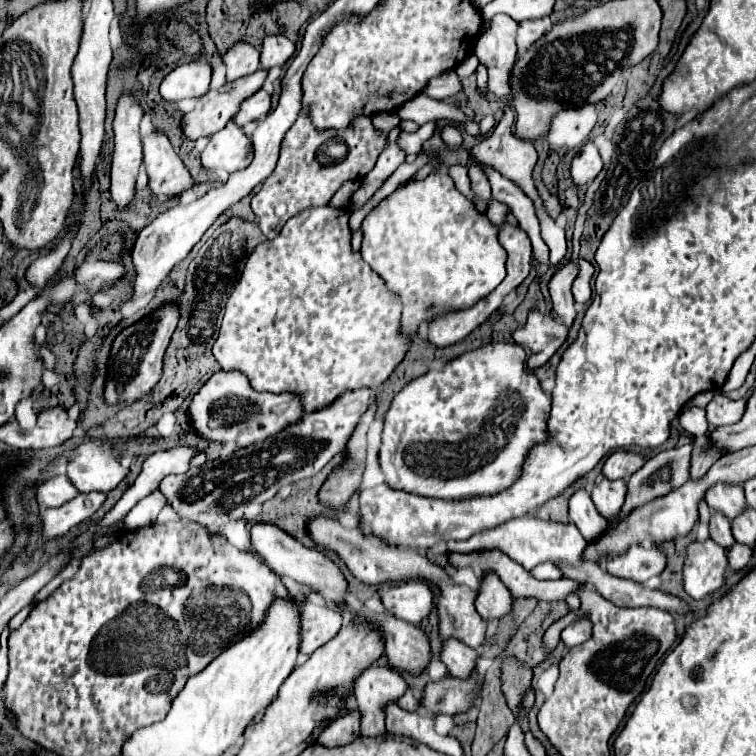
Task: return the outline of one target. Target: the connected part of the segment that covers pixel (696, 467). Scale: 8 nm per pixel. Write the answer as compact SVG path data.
M709 426L707 434L697 436L695 444L693 444L693 454L691 454L691 480L695 478L703 478L703 474L709 470L709 466L713 466L721 456L725 456L727 452L717 448L715 442L711 440L711 432L715 428Z

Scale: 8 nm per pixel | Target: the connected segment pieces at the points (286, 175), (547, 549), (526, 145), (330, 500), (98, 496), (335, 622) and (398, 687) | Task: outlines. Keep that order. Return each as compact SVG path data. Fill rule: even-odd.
M301 114L281 142L279 160L273 174L263 182L261 190L251 200L251 208L259 220L261 232L269 240L277 238L291 216L299 214L305 208L327 204L345 180L361 180L363 176L367 176L373 170L379 154L383 152L383 146L385 134L371 124L371 118L357 118L355 124L351 124L347 130L329 130L317 134L311 122ZM327 142L343 142L347 146L347 154L335 164L321 166L319 150Z
M523 516L523 518L513 518L513 520L509 520L497 528L483 530L481 534L475 534L469 540L447 542L447 550L451 550L451 552L459 552L459 550L473 550L475 552L475 550L491 550L491 548L503 550L511 560L521 564L525 570L531 570L533 566L551 560L553 564L557 564L563 570L563 574L567 578L589 584L593 590L597 590L601 596L609 598L615 606L621 606L621 608L653 606L653 608L661 608L667 612L679 612L679 614L687 612L687 606L681 598L665 594L661 590L647 590L637 582L607 574L607 570L603 570L595 562L583 560L585 538L579 534L579 530L573 524L553 524L553 522L543 522L539 518L533 518L533 516Z
M505 104L503 110L505 110L505 114L501 116L499 124L493 128L491 136L485 138L483 142L475 144L475 146L471 148L471 154L473 154L479 162L485 162L485 164L493 166L493 168L499 170L505 178L509 178L509 180L513 180L515 184L519 184L519 186L523 188L523 192L535 202L535 208L541 208L541 206L543 206L543 200L541 200L541 196L537 194L537 190L535 190L535 186L533 186L533 178L531 178L533 166L535 166L535 162L537 162L537 152L535 152L531 140L521 140L521 138L517 138L517 136L513 138L513 132L511 132L511 126L513 126L513 122L515 122L515 120L513 120L513 108L511 108L509 104Z
M375 402L369 404L367 412L361 416L353 436L347 442L347 450L349 450L347 462L325 480L319 492L319 500L325 506L331 508L343 506L349 500L349 496L359 488L361 474L365 470L365 456L367 456L367 430L373 422L373 414L375 414Z
M91 492L91 494L79 494L77 498L73 498L71 502L63 504L61 508L49 508L39 512L41 518L41 534L45 540L53 540L59 538L63 534L67 534L73 526L81 524L83 520L91 518L101 504L105 502L105 494L103 492Z
M307 600L301 606L301 626L301 652L313 654L317 648L335 638L343 626L343 616L337 610Z
M369 666L353 680L353 694L357 698L357 708L361 714L361 736L381 736L385 734L385 728L381 728L383 722L383 710L387 704L395 704L407 690L405 680L399 676L399 672L391 670L389 666Z

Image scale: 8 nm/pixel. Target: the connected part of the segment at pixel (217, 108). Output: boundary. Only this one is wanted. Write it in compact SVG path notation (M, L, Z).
M259 68L255 74L247 78L239 78L235 82L227 82L221 90L209 90L201 96L195 110L183 116L183 132L189 140L197 140L201 136L211 136L221 130L239 110L239 104L261 90L267 80L267 70Z

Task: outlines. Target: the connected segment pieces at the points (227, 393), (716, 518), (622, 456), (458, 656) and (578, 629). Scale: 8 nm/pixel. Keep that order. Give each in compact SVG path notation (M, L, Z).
M215 372L209 382L195 394L191 408L191 422L201 438L221 444L237 442L241 448L265 440L303 416L301 400L295 394L267 394L255 392L247 378L239 372Z
M711 512L711 520L709 520L709 532L711 532L711 538L723 546L725 550L729 550L733 544L735 544L735 538L731 534L731 522L719 514L719 512Z
M615 450L603 464L603 474L609 480L619 480L619 478L629 478L635 474L641 466L645 464L645 458L637 452L629 450Z
M447 638L443 642L441 648L441 660L447 664L449 674L457 676L457 678L467 678L475 664L477 664L477 652L469 646L465 646L463 642L459 642L457 638Z
M587 616L583 618L577 618L573 624L569 624L563 632L561 632L561 640L567 648L573 648L581 642L585 642L589 636L591 636L591 620Z

